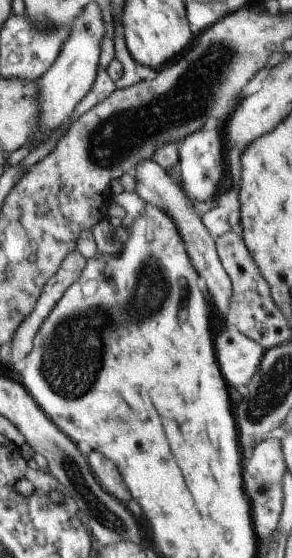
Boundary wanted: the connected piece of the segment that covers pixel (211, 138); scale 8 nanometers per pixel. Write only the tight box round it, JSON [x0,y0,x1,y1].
[178,130,226,202]

